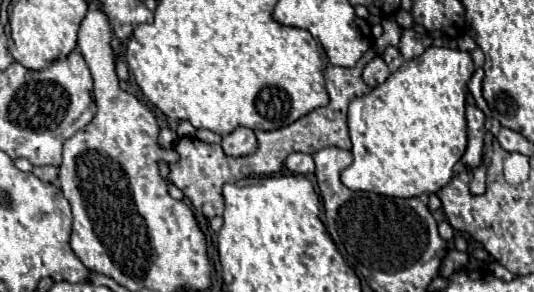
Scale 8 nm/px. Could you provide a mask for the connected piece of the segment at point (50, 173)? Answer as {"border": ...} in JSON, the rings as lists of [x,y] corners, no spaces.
{"border":[[[34,167],[32,171],[38,179],[46,181],[46,183],[54,183],[58,179],[58,169],[56,167]]]}

